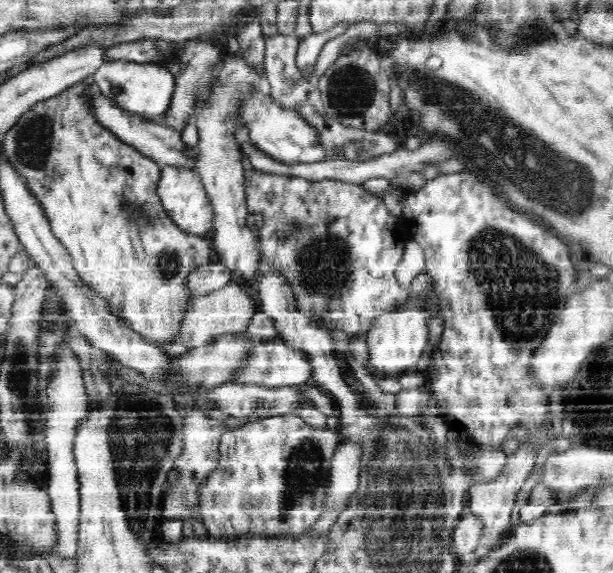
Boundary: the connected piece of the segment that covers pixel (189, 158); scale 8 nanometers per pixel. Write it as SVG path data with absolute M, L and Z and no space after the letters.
M95 95L94 107L96 107L96 117L105 126L109 126L121 140L133 144L143 155L161 161L161 163L165 163L167 166L195 169L198 145L185 142L185 136L183 136L181 128L173 128L173 126L166 125L165 122L159 123L141 120L139 117L121 110L106 98L99 98L99 96Z

